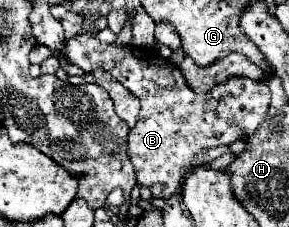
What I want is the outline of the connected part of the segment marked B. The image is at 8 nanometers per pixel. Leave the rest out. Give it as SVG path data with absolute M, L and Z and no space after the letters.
M91 33L69 39L65 43L65 55L85 73L105 69L141 101L141 113L137 125L129 131L127 143L137 185L147 187L153 197L175 197L181 189L181 175L185 169L193 167L197 153L249 139L269 113L271 91L263 81L229 77L227 81L215 83L207 93L195 93L189 89L181 71L159 53L133 45L103 45Z

